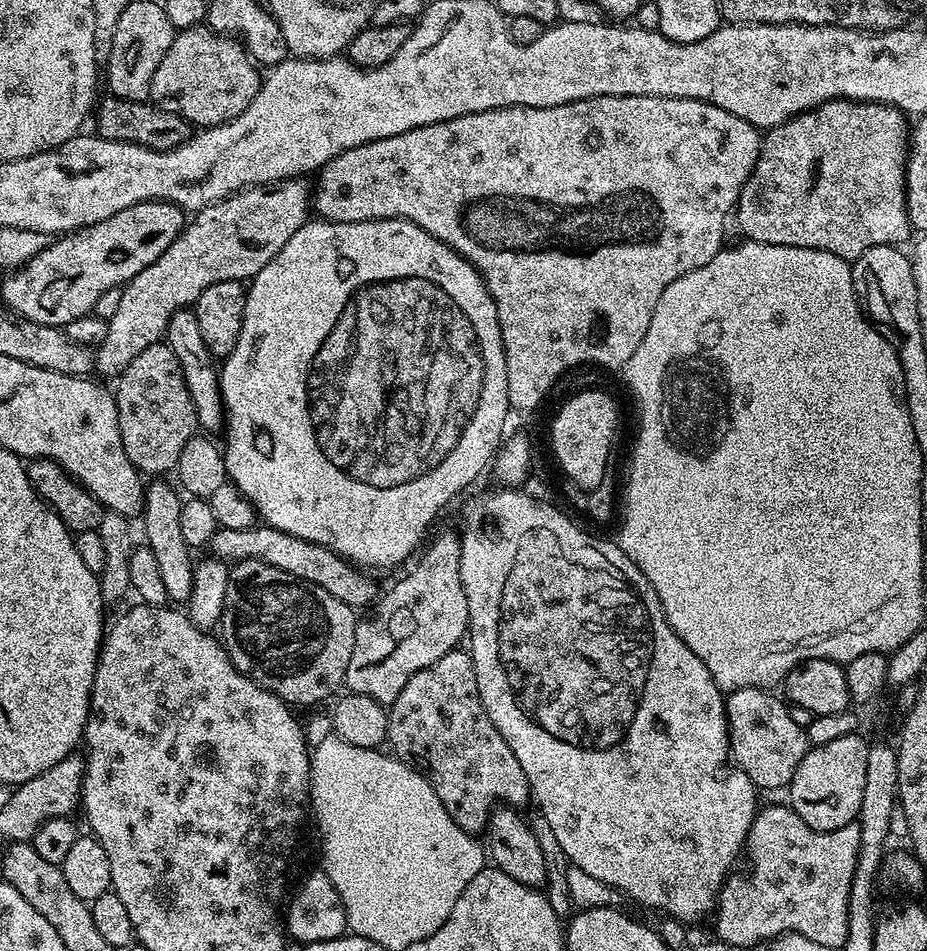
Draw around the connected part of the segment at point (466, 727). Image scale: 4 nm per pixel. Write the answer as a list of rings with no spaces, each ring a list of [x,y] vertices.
[[[453,650],[438,658],[438,662],[418,670],[406,682],[406,686],[402,686],[402,694],[398,694],[398,698],[387,711],[387,743],[392,744],[391,751],[399,759],[419,765],[428,781],[432,783],[434,794],[438,794],[450,818],[454,818],[454,822],[458,822],[462,830],[473,834],[480,834],[480,831],[483,833],[489,827],[494,809],[501,802],[508,806],[529,803],[528,779],[518,758],[514,758],[514,750],[506,746],[506,738],[498,734],[498,726],[490,722],[482,706],[474,662],[469,653]]]

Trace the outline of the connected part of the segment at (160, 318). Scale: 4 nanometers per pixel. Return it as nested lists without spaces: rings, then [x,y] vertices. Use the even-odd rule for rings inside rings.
[[[293,178],[277,183],[272,187],[253,186],[238,192],[233,192],[225,200],[220,200],[216,204],[209,204],[200,209],[191,217],[190,223],[185,227],[169,248],[160,255],[154,263],[146,266],[120,288],[118,298],[118,310],[114,310],[112,316],[107,317],[108,329],[104,341],[95,345],[94,348],[94,368],[104,376],[119,377],[142,350],[151,344],[159,344],[165,339],[170,318],[176,312],[187,309],[195,305],[196,299],[206,290],[206,286],[214,286],[214,282],[226,282],[227,280],[238,280],[241,282],[251,281],[253,276],[257,276],[294,238],[294,234],[303,224],[310,219],[310,184],[307,179]]]

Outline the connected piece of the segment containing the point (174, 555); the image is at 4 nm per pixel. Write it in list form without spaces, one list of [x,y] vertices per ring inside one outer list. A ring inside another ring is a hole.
[[[164,482],[149,483],[144,489],[142,513],[144,512],[144,536],[148,539],[145,540],[146,546],[154,550],[154,558],[158,558],[158,570],[162,573],[162,582],[166,585],[169,601],[186,602],[192,594],[194,559],[192,560],[193,553],[188,543],[182,538],[182,496],[175,487],[172,489],[170,485],[160,483]]]

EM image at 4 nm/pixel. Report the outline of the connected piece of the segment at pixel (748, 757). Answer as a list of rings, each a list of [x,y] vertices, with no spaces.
[[[743,688],[726,696],[731,759],[760,790],[787,789],[810,747],[806,729],[790,718],[789,705],[779,695],[772,695],[776,694],[763,688]]]

